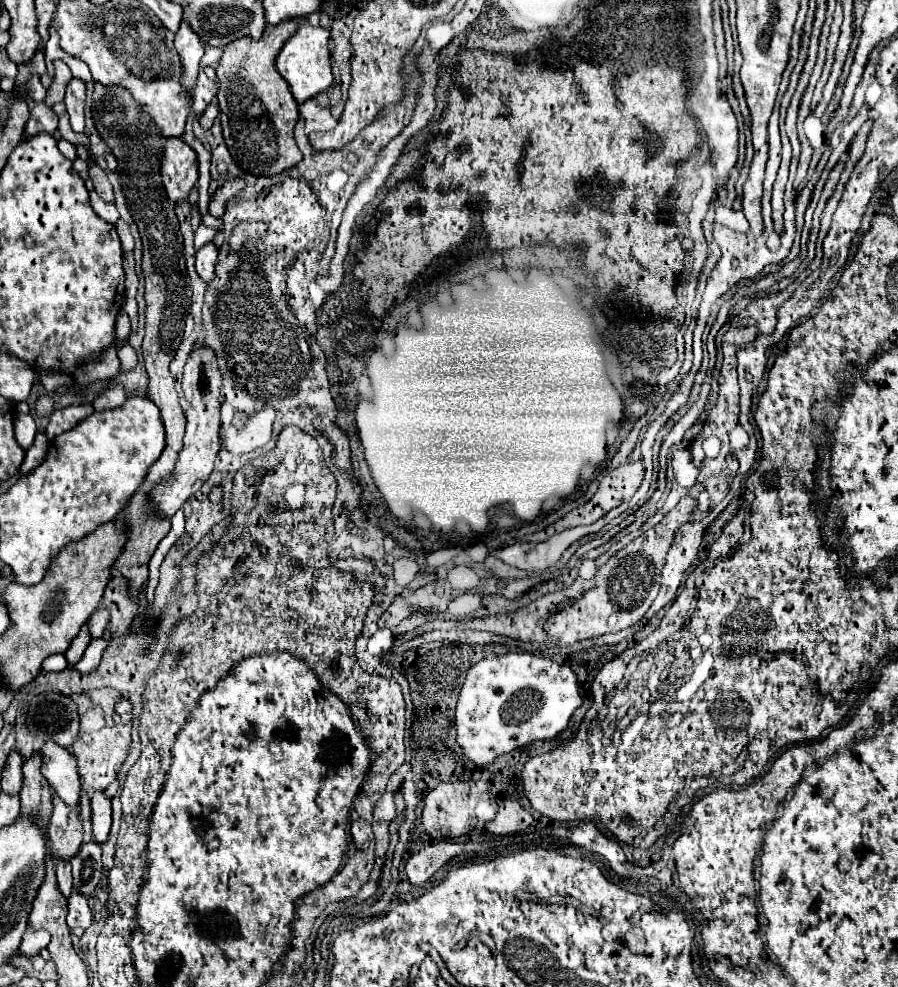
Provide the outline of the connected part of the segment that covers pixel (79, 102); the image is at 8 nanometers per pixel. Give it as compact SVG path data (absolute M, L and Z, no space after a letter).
M70 79L66 87L66 109L70 115L70 125L74 133L84 131L84 99L86 99L86 85L80 79Z

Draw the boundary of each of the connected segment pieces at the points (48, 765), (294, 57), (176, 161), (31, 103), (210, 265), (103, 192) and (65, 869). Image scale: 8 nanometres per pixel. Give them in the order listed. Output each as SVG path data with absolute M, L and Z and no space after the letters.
M48 741L40 749L42 753L42 775L56 791L56 795L74 811L80 805L82 781L76 765L76 757L70 755L64 747Z
M302 21L296 33L284 43L282 51L276 57L276 69L290 85L290 91L298 103L304 103L318 93L332 87L334 77L330 69L330 49L328 49L330 33L324 27L312 27L308 21Z
M168 139L160 163L160 175L164 191L172 201L186 199L198 181L196 153L190 149L190 145L186 145L182 139Z
M26 99L26 103L30 109L30 119L26 123L26 137L32 137L40 131L54 133L58 129L58 117L50 105L46 105L44 101L34 101L34 99Z
M214 243L204 245L198 253L196 253L196 271L200 275L202 281L212 281L214 277L214 263L218 257L218 249L214 247Z
M90 165L90 179L94 183L94 191L106 201L106 203L114 203L114 193L112 193L112 185L108 181L108 175L98 167L98 165Z
M60 863L56 865L56 879L58 879L58 889L64 897L70 897L72 893L72 873L70 873L70 863Z

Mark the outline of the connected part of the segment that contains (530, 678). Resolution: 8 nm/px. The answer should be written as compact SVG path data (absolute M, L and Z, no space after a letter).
M508 653L500 657L488 657L470 667L466 683L462 685L460 699L456 705L456 731L458 745L464 749L464 755L478 765L490 763L494 757L510 753L516 747L546 741L556 737L566 729L572 713L584 703L580 693L578 677L568 663L556 663L546 657L536 657L530 653Z

